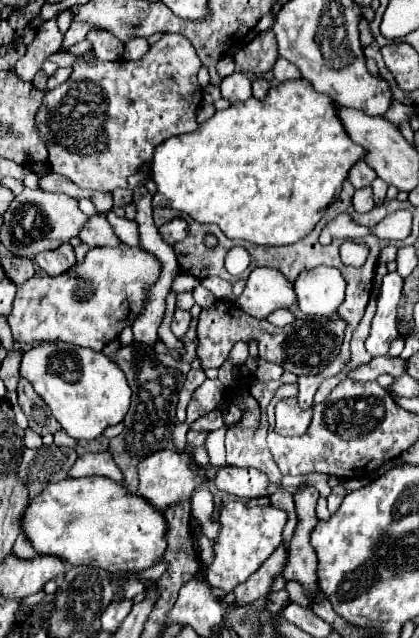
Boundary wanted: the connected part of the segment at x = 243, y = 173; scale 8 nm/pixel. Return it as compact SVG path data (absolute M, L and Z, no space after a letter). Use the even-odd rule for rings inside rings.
M304 79L286 81L272 87L264 101L234 103L230 109L216 111L196 131L160 143L152 159L152 181L156 183L152 206L184 211L198 223L216 223L228 239L290 245L316 227L336 191L342 189L350 167L362 157L364 149L346 135L332 99L316 93Z

